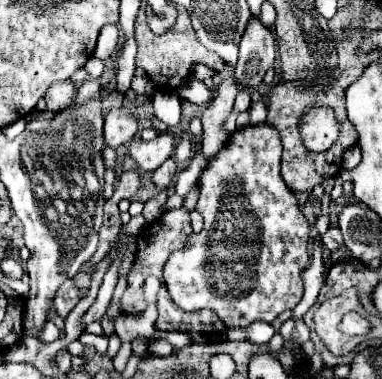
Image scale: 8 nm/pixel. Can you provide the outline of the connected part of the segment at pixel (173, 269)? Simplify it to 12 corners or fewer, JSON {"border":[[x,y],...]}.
{"border":[[276,127],[202,171],[204,229],[166,263],[232,329],[300,303],[310,223]]}

